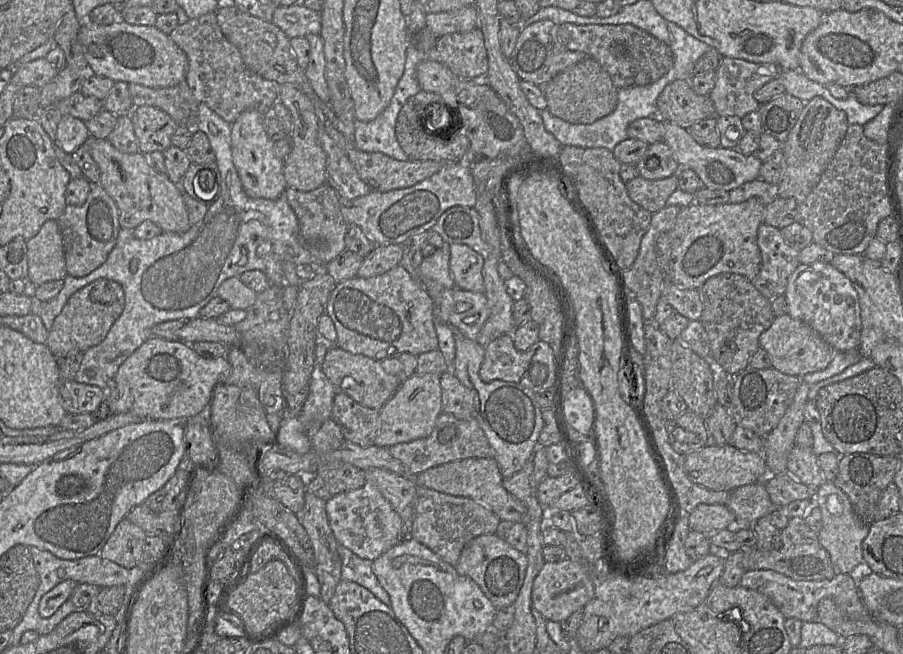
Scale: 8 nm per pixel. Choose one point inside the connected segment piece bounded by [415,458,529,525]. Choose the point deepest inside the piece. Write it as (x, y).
(480, 479)

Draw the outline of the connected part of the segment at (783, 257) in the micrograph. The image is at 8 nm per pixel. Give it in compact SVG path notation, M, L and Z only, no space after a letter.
M762 223L757 232L761 269L752 282L770 301L784 296L789 277L800 265L800 251L785 241L781 230Z

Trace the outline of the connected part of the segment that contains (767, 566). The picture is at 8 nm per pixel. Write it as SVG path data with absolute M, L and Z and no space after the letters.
M791 518L787 527L781 530L781 541L782 546L777 550L761 551L756 547L747 550L742 561L745 570L773 570L800 581L829 580L837 574L828 552L818 541L818 535L808 527L804 518Z

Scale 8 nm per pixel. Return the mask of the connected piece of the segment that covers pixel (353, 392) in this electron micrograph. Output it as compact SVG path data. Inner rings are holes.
M329 345L320 369L338 391L344 392L361 405L376 410L380 410L395 394L403 379L402 376L385 372L381 362L361 354L352 354L336 345Z

